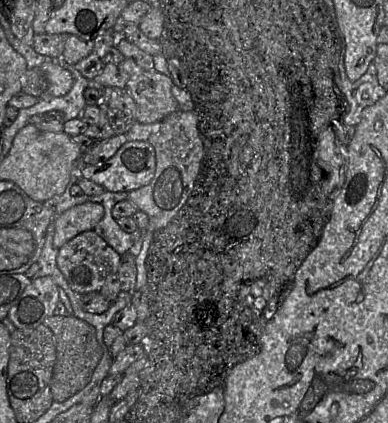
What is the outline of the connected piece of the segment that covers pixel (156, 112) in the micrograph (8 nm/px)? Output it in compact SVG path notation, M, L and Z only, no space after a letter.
M155 70L143 71L128 81L126 89L137 104L137 122L161 122L179 110L172 94L173 85L169 75Z

